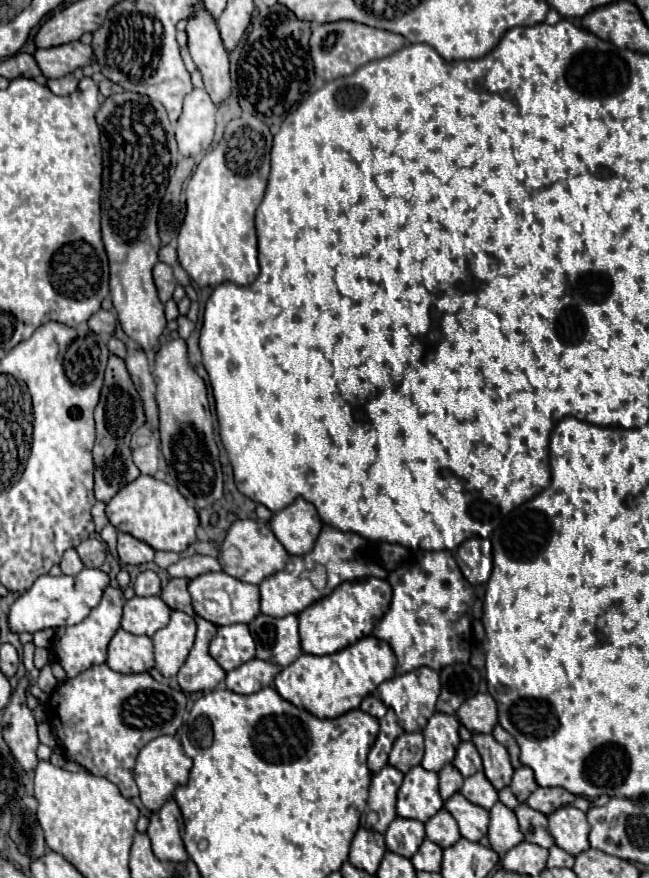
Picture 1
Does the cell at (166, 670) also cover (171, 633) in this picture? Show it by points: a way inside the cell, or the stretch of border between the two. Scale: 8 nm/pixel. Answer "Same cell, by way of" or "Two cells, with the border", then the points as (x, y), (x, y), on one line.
Same cell, by way of (163, 650)

